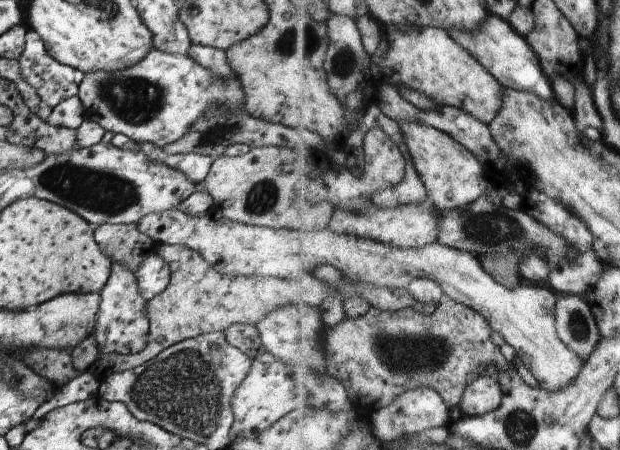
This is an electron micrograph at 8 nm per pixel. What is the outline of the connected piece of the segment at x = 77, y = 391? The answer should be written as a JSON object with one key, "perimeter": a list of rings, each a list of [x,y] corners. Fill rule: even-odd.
{"perimeter":[[[86,371],[72,379],[53,393],[48,401],[40,405],[40,409],[34,413],[32,419],[41,420],[55,408],[62,408],[66,405],[88,400],[98,394],[101,380],[98,380],[90,371]]]}

